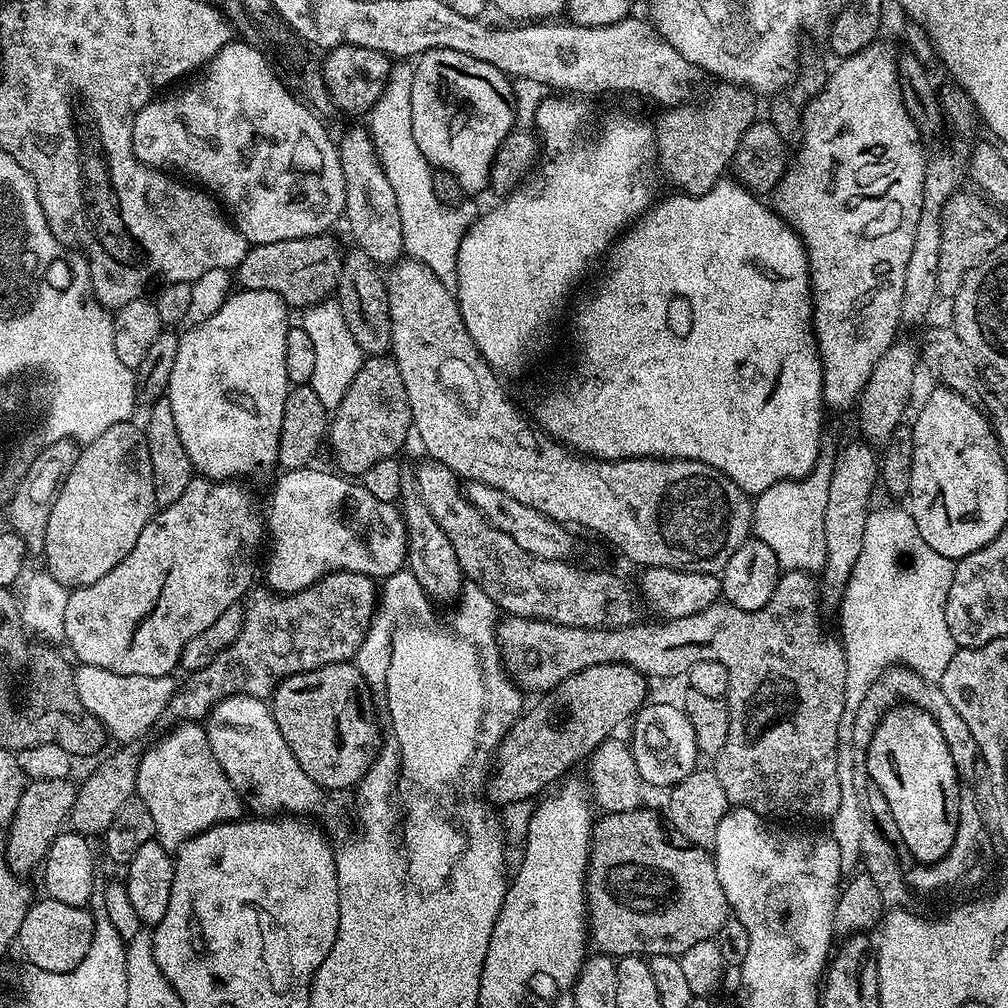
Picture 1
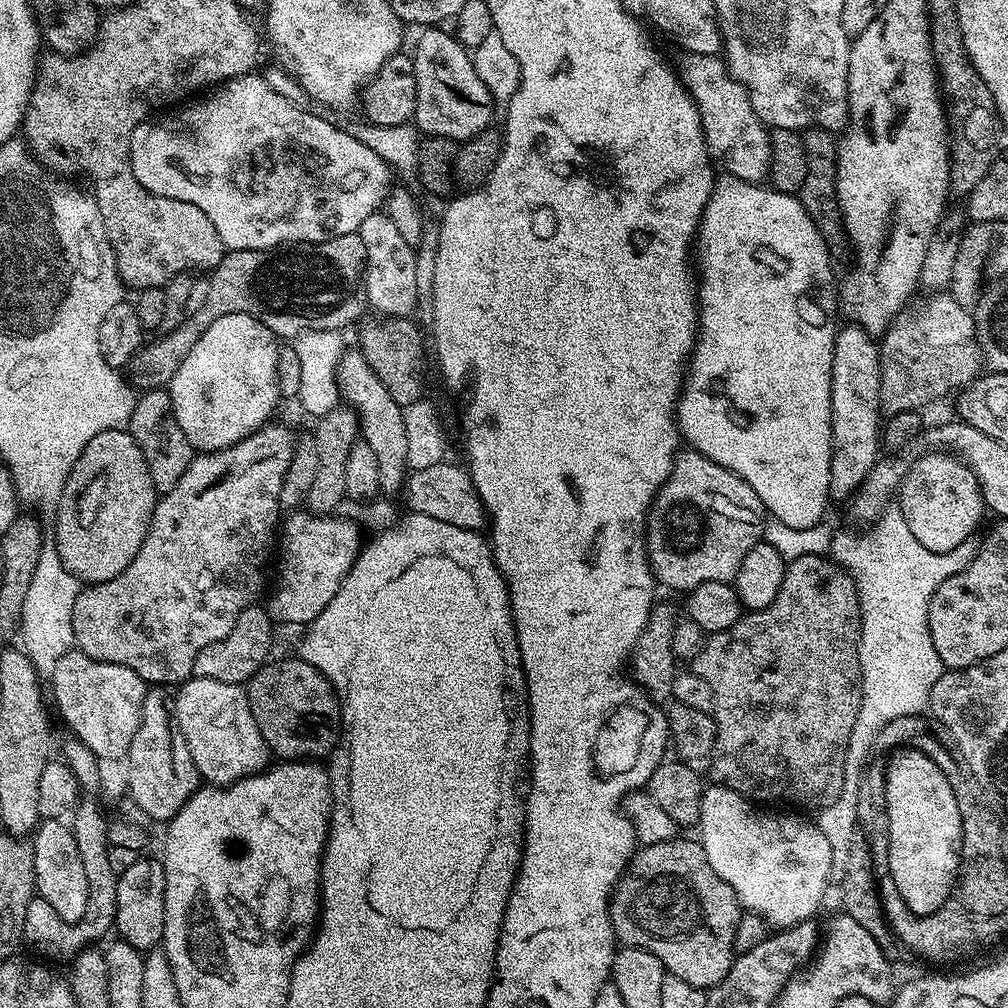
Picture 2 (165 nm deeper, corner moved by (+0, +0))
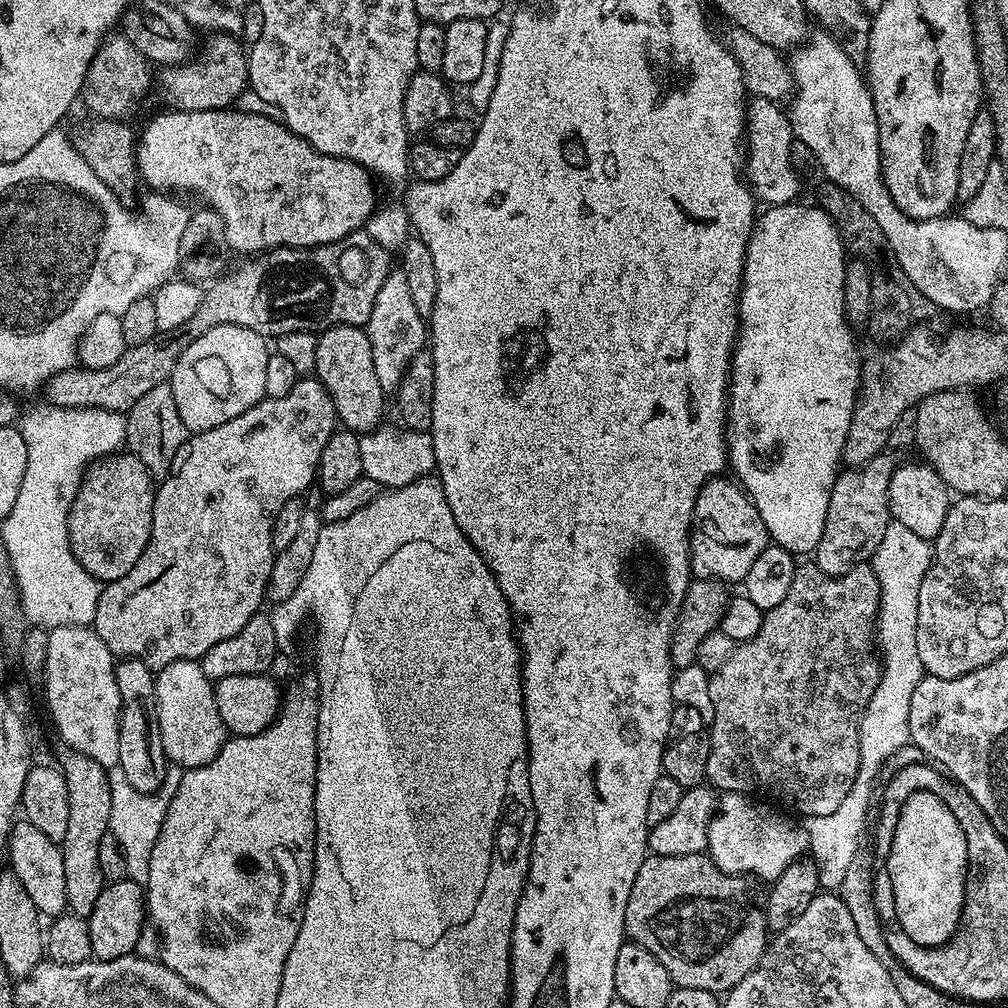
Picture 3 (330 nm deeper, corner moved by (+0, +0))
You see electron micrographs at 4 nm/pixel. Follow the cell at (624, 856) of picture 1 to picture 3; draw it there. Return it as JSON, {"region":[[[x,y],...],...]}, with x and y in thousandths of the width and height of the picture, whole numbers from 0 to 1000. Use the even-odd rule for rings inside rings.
{"region":[[[698,845],[672,849],[644,848],[637,855],[637,863],[633,863],[633,871],[629,871],[625,895],[621,895],[619,924],[622,932],[643,940],[645,946],[661,958],[670,979],[721,986],[754,957],[764,932],[755,886],[754,889],[750,886],[749,876],[742,876],[746,875],[741,868],[718,865]]]}

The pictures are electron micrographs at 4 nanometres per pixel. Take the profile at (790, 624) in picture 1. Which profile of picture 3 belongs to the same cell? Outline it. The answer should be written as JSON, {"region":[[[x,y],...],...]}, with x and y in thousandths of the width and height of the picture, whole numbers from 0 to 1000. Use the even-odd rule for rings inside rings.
{"region":[[[808,558],[791,559],[784,589],[758,608],[752,629],[731,638],[724,653],[703,670],[708,712],[700,774],[707,783],[763,790],[758,792],[795,806],[798,812],[831,804],[851,768],[853,713],[873,676],[873,659],[867,650],[871,608],[873,581],[864,559],[848,560],[838,571],[820,571]]]}

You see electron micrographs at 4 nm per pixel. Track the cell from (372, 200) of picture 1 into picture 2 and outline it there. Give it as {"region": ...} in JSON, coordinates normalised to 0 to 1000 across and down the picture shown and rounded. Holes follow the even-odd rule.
{"region":[[[370,212],[359,220],[356,228],[359,244],[363,244],[363,262],[361,263],[361,277],[359,279],[360,293],[365,293],[365,302],[373,310],[378,310],[381,315],[405,315],[410,313],[415,292],[415,264],[411,246],[404,242],[391,221],[377,212]]]}

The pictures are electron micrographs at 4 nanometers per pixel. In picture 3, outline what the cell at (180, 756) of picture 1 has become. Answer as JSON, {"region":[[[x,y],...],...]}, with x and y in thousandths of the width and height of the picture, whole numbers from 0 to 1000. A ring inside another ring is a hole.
{"region":[[[123,653],[115,660],[115,676],[119,689],[118,769],[123,770],[133,784],[158,787],[159,779],[163,777],[165,751],[155,707],[155,672],[152,664],[139,655]]]}

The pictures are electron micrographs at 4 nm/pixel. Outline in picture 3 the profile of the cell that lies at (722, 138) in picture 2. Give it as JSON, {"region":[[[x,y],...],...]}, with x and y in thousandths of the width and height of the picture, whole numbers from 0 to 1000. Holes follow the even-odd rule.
{"region":[[[746,95],[740,103],[740,158],[736,167],[742,185],[755,203],[785,202],[794,190],[795,172],[784,161],[786,122],[771,100]]]}

